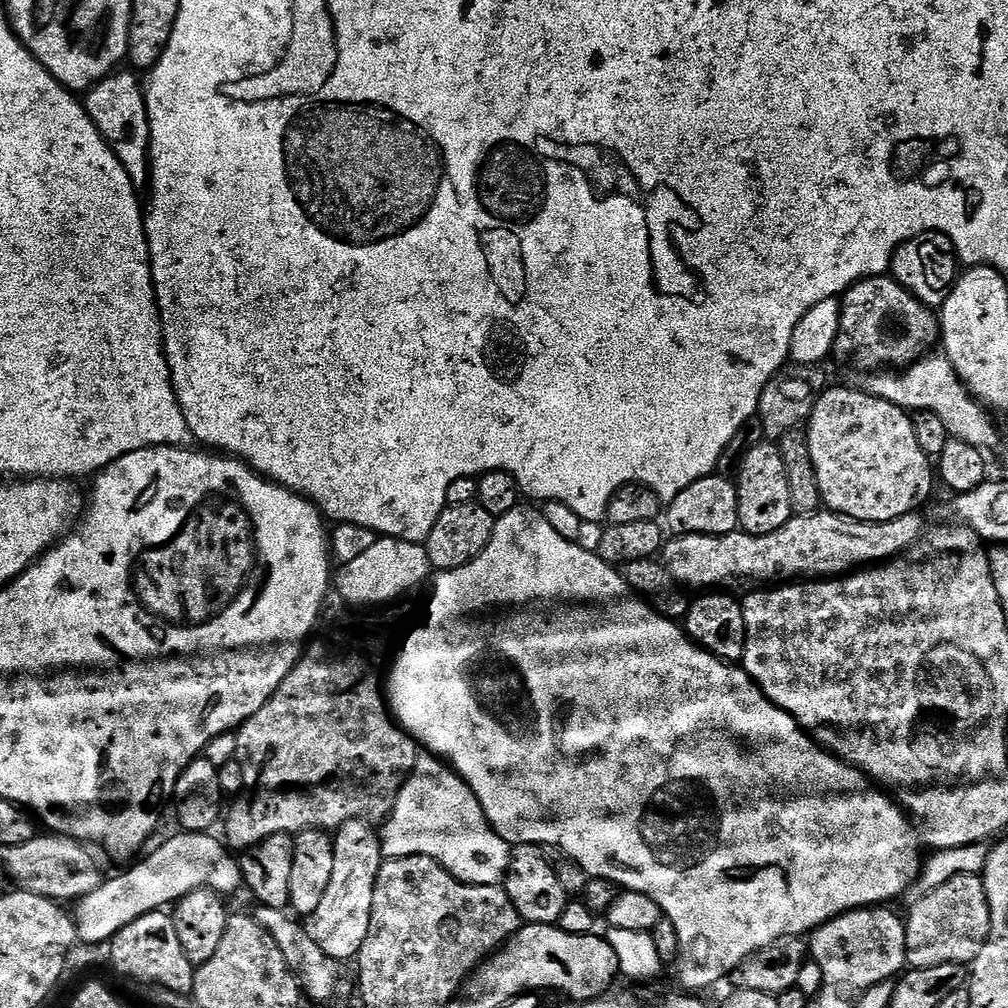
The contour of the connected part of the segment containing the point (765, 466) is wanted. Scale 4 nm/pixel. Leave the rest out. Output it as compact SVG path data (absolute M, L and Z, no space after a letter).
M765 442L754 446L754 450L746 454L746 462L742 462L734 483L738 494L740 528L751 536L774 534L792 519L794 513L790 502L790 482L786 482L786 466L775 443Z

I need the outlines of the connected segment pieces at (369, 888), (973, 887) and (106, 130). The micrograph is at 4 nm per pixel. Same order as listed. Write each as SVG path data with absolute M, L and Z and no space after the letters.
M351 820L346 822L335 833L332 845L334 846L334 871L330 877L330 886L326 886L326 894L318 910L307 921L308 937L321 948L332 960L341 962L355 961L357 954L362 950L362 942L366 942L366 933L370 930L370 910L374 906L374 886L378 878L378 870L382 863L380 838L375 828L367 820Z
M962 874L942 882L938 890L919 897L904 920L907 963L913 968L942 966L946 962L971 965L982 954L990 934L990 906L983 879Z
M113 70L104 76L93 88L83 93L82 103L88 117L102 134L102 138L114 150L118 162L126 170L130 182L137 190L144 190L150 184L150 157L152 139L150 138L150 118L144 97L144 84L135 71Z

